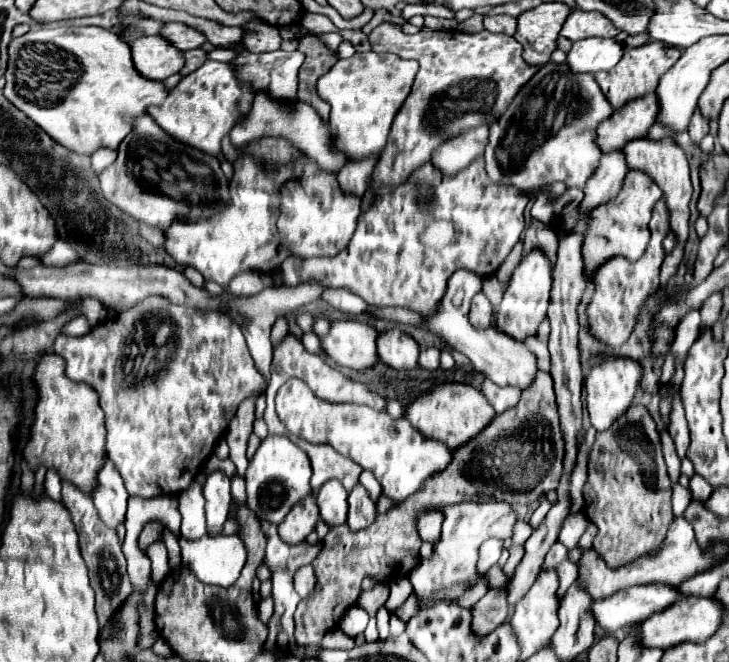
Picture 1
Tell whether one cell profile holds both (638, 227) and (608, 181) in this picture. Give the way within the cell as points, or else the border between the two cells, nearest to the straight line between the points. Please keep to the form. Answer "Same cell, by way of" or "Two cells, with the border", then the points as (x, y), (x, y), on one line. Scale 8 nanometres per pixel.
Two cells, with the border (587, 214), (594, 211), (595, 207), (601, 206), (612, 198), (616, 198), (628, 170)

